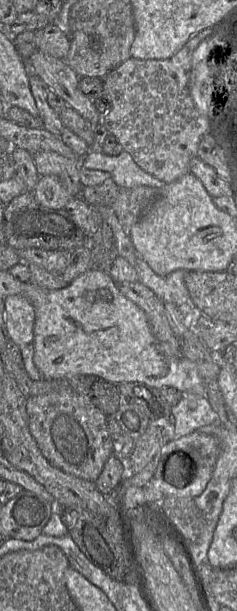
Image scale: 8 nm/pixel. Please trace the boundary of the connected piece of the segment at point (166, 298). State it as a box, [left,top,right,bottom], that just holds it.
[135,257,191,307]

